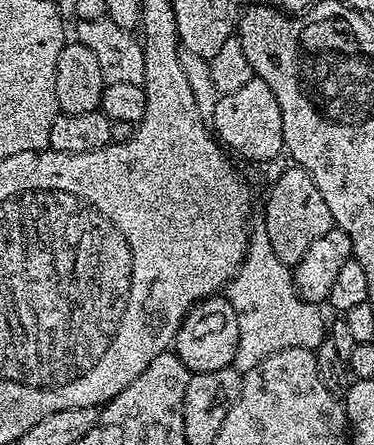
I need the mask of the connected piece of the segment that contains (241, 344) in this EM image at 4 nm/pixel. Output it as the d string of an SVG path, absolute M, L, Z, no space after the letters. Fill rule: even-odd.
M266 224L250 226L247 254L243 256L239 272L227 282L225 297L231 303L231 311L239 328L239 339L233 354L236 366L256 365L273 353L298 345L302 349L315 351L324 344L320 306L299 296L292 270L275 254L273 243L269 243Z

